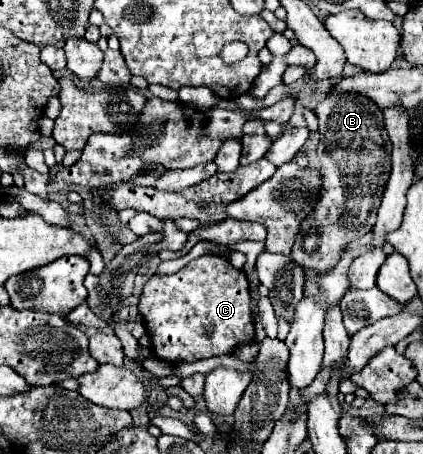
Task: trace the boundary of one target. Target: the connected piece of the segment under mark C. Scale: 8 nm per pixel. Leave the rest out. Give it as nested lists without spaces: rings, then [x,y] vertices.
[[[203,255],[173,275],[153,275],[143,287],[139,301],[139,315],[143,317],[147,335],[151,339],[151,353],[155,359],[171,365],[191,363],[215,355],[233,353],[239,345],[255,341],[255,321],[251,315],[251,295],[247,275],[235,269],[223,255]]]

